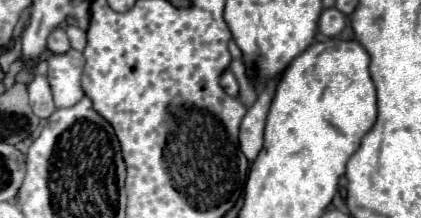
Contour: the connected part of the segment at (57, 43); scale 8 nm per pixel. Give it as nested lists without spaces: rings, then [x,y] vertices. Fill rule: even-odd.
[[[56,28],[50,38],[48,38],[48,50],[52,54],[66,54],[70,50],[70,42],[68,42],[68,36],[64,32],[64,28]]]

